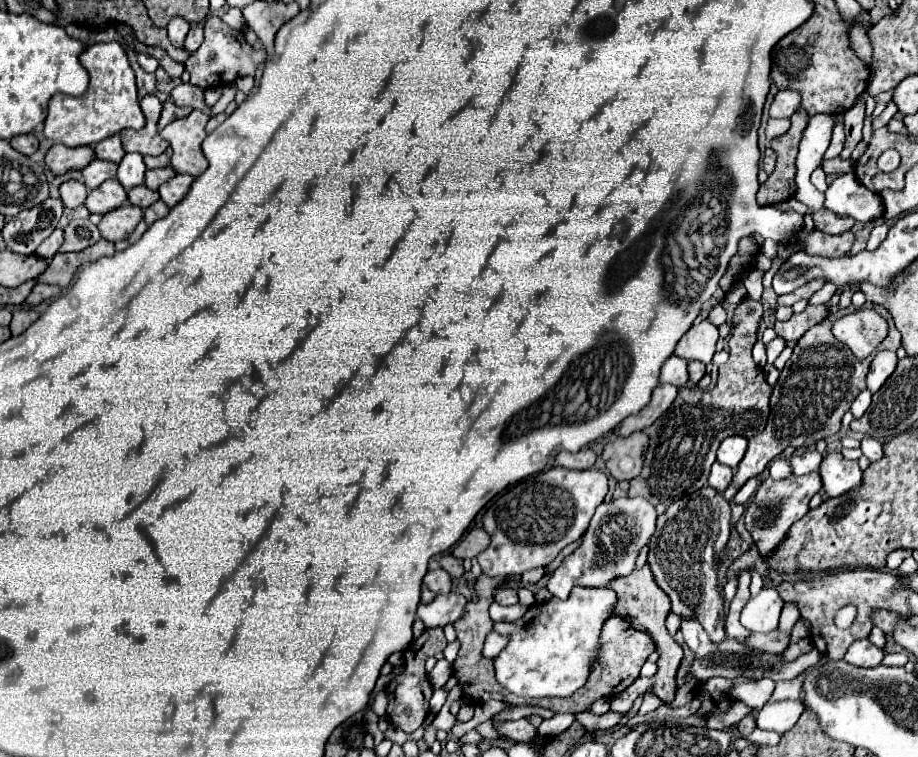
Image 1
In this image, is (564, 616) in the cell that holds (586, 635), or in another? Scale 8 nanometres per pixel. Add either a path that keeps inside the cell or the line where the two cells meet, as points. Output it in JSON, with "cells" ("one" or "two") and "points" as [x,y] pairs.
{"cells":"one","points":[[579,623]]}

